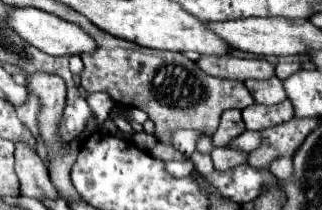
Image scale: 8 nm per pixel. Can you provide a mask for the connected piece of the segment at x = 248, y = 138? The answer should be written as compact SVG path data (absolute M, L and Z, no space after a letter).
M243 132L241 136L237 136L235 140L229 142L229 146L233 148L241 148L243 152L251 152L257 144L261 144L263 134L261 132Z

